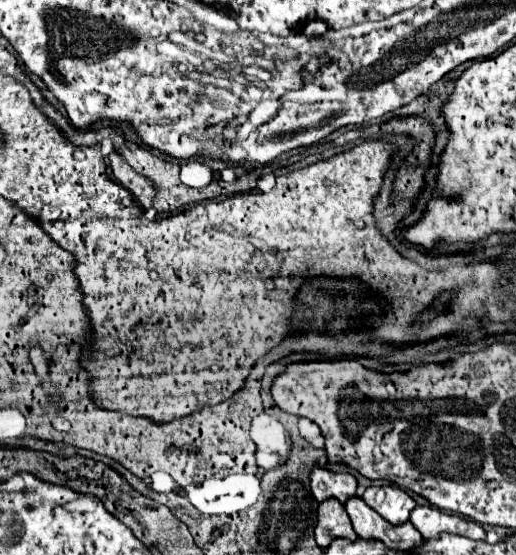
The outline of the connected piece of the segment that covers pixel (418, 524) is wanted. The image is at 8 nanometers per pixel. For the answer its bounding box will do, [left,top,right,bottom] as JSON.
[409,505,485,539]

